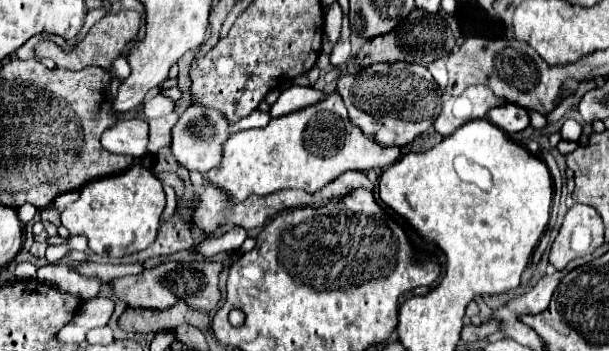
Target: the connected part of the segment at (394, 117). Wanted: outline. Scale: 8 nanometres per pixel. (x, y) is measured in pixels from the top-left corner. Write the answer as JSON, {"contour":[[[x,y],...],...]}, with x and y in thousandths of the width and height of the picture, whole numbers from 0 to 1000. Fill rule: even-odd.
{"contour":[[[621,179],[588,214],[562,214],[555,225],[555,265],[571,305],[575,345],[594,362],[601,385],[614,385],[614,396],[631,419],[663,419],[693,385],[722,328],[722,311],[716,305],[713,236],[713,219],[693,185]],[[604,356],[614,356],[614,368],[604,373]]]}

